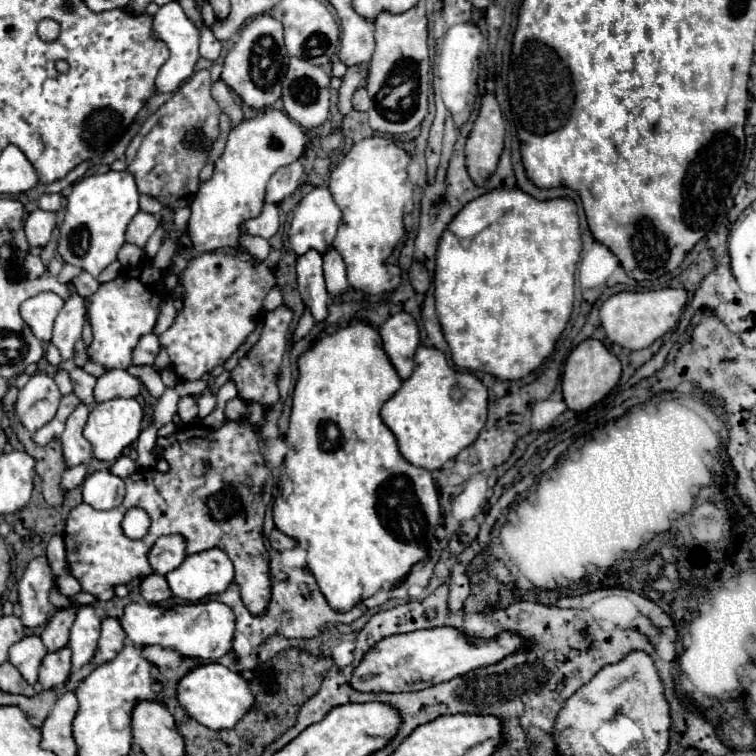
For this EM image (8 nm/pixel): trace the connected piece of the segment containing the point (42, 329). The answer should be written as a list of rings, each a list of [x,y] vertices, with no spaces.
[[[45,291],[39,293],[37,297],[29,297],[27,301],[21,303],[21,317],[23,321],[31,327],[33,335],[41,341],[49,341],[51,339],[51,331],[53,331],[53,321],[59,313],[59,309],[63,307],[63,299],[57,293]]]

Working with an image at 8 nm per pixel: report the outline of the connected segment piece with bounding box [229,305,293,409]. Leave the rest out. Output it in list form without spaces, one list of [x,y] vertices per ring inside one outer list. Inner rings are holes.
[[[285,305],[267,311],[263,321],[263,333],[255,347],[237,363],[237,367],[229,373],[229,379],[237,385],[237,397],[245,403],[259,403],[265,409],[271,409],[279,401],[279,389],[277,389],[277,373],[283,361],[283,353],[287,349],[287,333],[289,325],[293,321],[293,311]]]

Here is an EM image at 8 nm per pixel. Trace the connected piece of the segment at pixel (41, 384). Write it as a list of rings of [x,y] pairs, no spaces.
[[[35,373],[31,375],[29,383],[19,391],[15,413],[23,427],[35,433],[55,417],[59,401],[61,393],[55,381],[45,373]]]

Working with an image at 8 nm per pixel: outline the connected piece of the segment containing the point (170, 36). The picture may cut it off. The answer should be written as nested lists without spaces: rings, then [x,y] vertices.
[[[171,1],[159,9],[159,13],[153,17],[153,27],[151,27],[153,39],[163,41],[169,47],[169,59],[167,63],[159,69],[157,79],[155,79],[155,89],[157,93],[171,93],[175,91],[185,79],[193,75],[193,67],[199,59],[199,29],[185,17],[181,5],[177,1]]]

